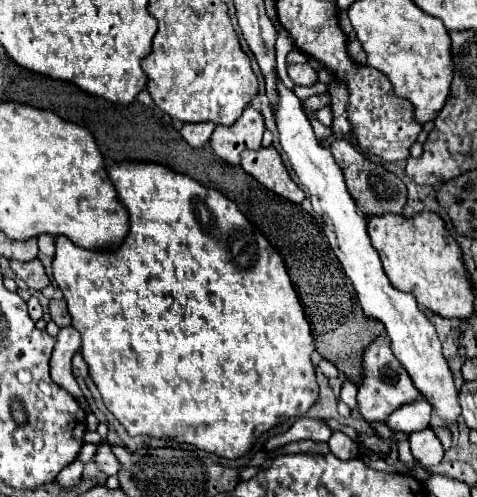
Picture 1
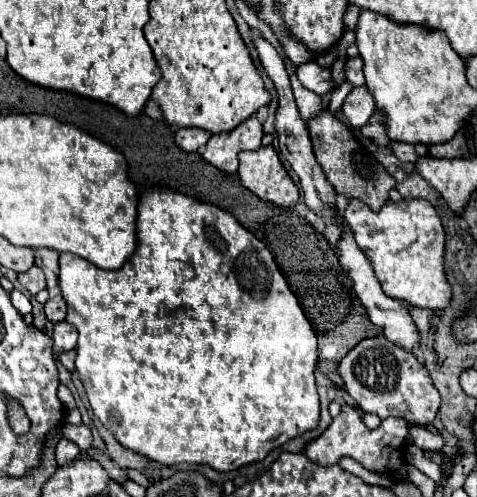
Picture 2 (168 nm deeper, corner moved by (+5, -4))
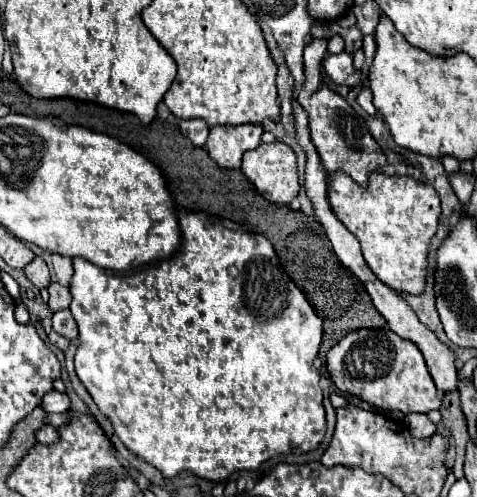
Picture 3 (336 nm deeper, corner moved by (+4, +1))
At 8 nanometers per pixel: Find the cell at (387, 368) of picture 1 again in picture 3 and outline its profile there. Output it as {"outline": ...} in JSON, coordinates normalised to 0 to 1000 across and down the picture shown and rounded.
{"outline":[[[759,660],[734,668],[704,696],[696,696],[683,740],[709,785],[742,793],[801,825],[834,825],[851,837],[864,829],[897,833],[901,825],[922,825],[927,817],[914,773],[876,696],[839,680],[818,660]]]}

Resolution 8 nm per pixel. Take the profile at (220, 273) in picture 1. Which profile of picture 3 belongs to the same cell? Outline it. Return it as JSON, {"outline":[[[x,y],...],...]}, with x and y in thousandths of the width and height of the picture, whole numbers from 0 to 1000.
{"outline":[[[369,427],[369,439],[377,459],[377,499],[369,511],[361,511],[361,519],[306,531],[277,547],[214,543],[176,519],[151,519],[155,555],[147,567],[147,628],[168,664],[168,696],[155,720],[168,769],[189,789],[205,825],[235,849],[239,869],[260,889],[260,897],[298,918],[310,934],[327,938],[352,962],[369,958],[382,946],[398,946],[432,966],[470,966],[495,946],[537,946],[553,926],[566,926],[574,913],[604,909],[608,901],[616,909],[658,905],[679,881],[683,865],[675,781],[667,777],[671,757],[654,732],[675,688],[675,644],[662,636],[604,551],[595,559],[583,515],[562,479],[545,471],[541,483],[541,475],[520,467],[512,455],[478,443],[457,443],[432,427]]]}

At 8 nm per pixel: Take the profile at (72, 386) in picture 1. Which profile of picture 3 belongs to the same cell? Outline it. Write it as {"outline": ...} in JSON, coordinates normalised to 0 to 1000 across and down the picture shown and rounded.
{"outline":[[[126,624],[126,628],[117,628],[117,632],[109,636],[109,660],[113,660],[126,676],[134,676],[134,680],[143,680],[143,684],[159,684],[159,680],[164,680],[164,656],[159,656],[147,624]]]}

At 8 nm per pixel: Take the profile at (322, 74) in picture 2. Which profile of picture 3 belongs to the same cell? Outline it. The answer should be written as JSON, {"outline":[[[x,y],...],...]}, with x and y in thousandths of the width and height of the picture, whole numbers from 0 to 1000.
{"outline":[[[725,105],[704,109],[704,113],[683,113],[671,125],[671,137],[704,169],[717,169],[717,173],[751,173],[751,169],[759,169],[759,149],[751,141],[742,141],[738,113],[725,109]]]}

